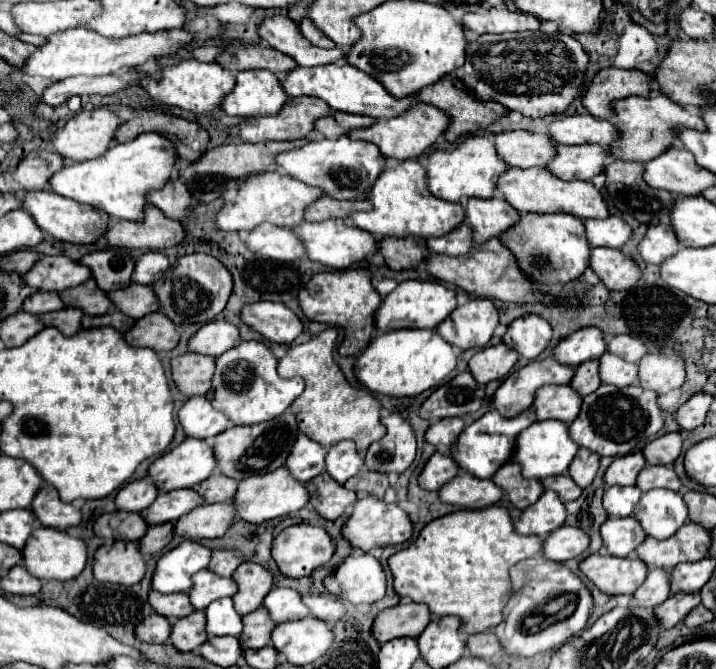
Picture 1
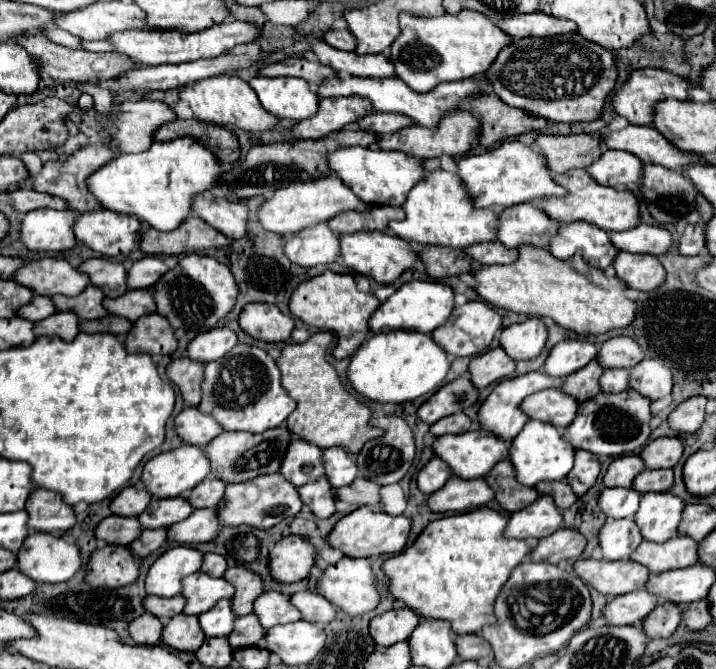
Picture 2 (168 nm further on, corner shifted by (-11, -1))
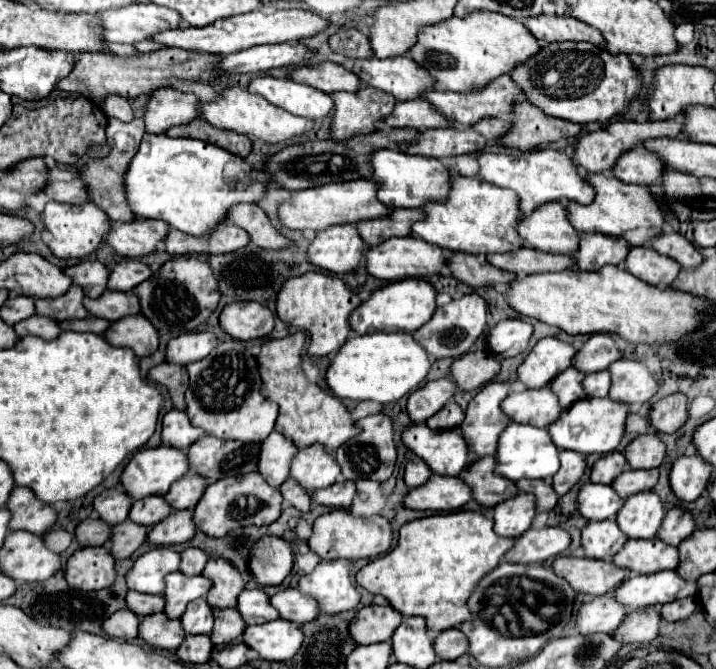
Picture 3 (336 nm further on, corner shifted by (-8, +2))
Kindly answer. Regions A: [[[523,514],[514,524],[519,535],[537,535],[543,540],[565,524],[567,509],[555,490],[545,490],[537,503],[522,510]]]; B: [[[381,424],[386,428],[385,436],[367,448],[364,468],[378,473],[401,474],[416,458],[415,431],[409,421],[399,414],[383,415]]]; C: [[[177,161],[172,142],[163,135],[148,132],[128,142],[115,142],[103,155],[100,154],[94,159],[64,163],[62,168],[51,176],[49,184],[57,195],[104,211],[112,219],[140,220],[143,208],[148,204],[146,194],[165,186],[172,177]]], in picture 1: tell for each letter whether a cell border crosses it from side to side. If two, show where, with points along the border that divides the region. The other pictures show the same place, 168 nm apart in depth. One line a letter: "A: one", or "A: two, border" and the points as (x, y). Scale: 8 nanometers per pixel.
A: one
B: one
C: one

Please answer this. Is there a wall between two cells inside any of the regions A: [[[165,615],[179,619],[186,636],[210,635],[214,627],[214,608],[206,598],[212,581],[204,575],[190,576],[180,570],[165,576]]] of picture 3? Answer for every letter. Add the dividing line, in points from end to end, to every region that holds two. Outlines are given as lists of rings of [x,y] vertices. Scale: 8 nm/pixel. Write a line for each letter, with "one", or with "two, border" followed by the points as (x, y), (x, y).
A: two, border (205, 598), (200, 597), (192, 600), (180, 616), (180, 619)

